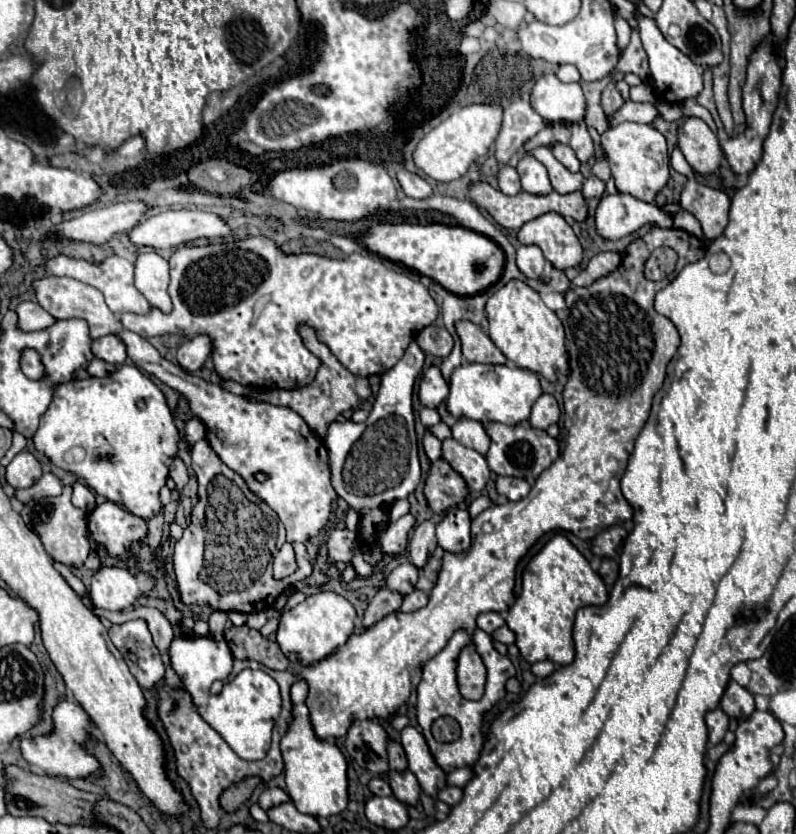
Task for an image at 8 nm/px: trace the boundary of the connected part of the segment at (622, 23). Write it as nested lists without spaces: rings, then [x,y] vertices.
[[[615,15],[615,29],[617,29],[617,39],[619,39],[619,47],[627,47],[629,43],[629,35],[631,35],[631,27],[625,19],[621,19],[619,15]]]

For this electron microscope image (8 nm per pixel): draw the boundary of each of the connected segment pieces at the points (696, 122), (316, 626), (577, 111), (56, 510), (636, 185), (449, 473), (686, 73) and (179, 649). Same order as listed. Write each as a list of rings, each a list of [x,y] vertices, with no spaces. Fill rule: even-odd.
[[[697,117],[685,119],[677,131],[677,143],[695,173],[713,175],[719,171],[725,155],[715,133],[707,127],[705,121]]]
[[[321,591],[317,595],[307,597],[303,603],[281,611],[279,625],[277,625],[277,645],[289,657],[291,665],[309,663],[315,665],[317,661],[333,655],[341,645],[347,643],[355,629],[355,609],[353,605],[337,593]]]
[[[543,75],[531,91],[533,109],[547,123],[575,123],[585,115],[585,97],[579,83],[561,83],[557,75]]]
[[[65,485],[63,493],[59,497],[47,497],[47,499],[39,499],[39,501],[31,501],[25,505],[25,509],[21,511],[21,517],[23,521],[27,523],[29,529],[33,529],[45,551],[59,563],[65,563],[65,565],[75,565],[75,567],[81,567],[83,561],[87,559],[89,551],[93,549],[93,541],[91,541],[91,533],[87,529],[89,525],[89,519],[87,519],[87,513],[77,509],[73,503],[71,503],[71,493],[73,493],[73,487],[71,485]]]
[[[623,121],[615,127],[609,127],[601,135],[601,145],[607,153],[617,189],[645,203],[655,203],[657,193],[665,187],[669,179],[669,151],[665,137],[653,125]]]
[[[441,457],[431,463],[425,477],[425,497],[435,513],[443,513],[451,507],[459,507],[467,497],[467,485],[459,473]]]
[[[637,13],[637,25],[639,25],[639,35],[641,35],[641,41],[643,41],[643,49],[649,57],[649,83],[655,89],[657,99],[679,105],[685,99],[697,97],[703,89],[703,77],[699,73],[699,67],[663,37],[663,33],[659,31],[657,23],[651,17],[645,17],[645,15]]]
[[[177,637],[169,645],[169,663],[173,671],[181,677],[185,691],[189,691],[193,707],[197,711],[203,711],[205,693],[209,691],[211,683],[229,677],[233,667],[233,655],[225,641],[215,641],[211,637]]]

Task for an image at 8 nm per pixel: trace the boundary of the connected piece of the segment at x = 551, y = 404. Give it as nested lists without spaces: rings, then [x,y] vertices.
[[[543,393],[535,401],[535,405],[531,409],[529,423],[533,427],[537,427],[537,429],[547,429],[549,425],[553,425],[553,423],[559,421],[559,415],[561,415],[561,411],[559,411],[559,405],[557,405],[555,397],[549,395],[549,393]]]

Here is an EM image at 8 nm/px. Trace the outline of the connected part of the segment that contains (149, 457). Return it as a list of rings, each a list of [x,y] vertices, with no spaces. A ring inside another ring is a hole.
[[[123,365],[115,373],[99,379],[83,379],[59,383],[53,387],[53,399],[49,409],[41,415],[39,429],[33,437],[35,449],[49,457],[59,469],[65,469],[81,477],[87,487],[103,495],[107,501],[123,505],[129,513],[149,521],[161,511],[159,491],[167,483],[169,465],[177,455],[181,435],[173,421],[173,411],[167,405],[163,391],[135,365]],[[75,449],[83,449],[83,457],[75,459]]]

